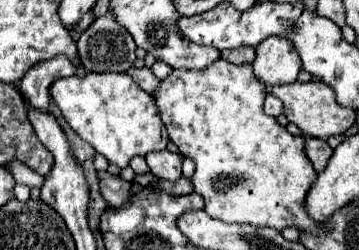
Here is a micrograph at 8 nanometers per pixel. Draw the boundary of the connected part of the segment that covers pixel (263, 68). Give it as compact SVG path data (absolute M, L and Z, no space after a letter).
M270 36L256 48L256 58L252 62L254 76L266 84L266 88L278 84L296 82L300 72L300 56L294 46L280 36Z

